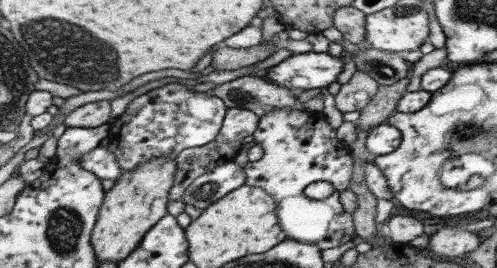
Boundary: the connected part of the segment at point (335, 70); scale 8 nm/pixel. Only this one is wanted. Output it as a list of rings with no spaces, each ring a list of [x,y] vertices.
[[[309,51],[291,54],[286,59],[265,70],[262,75],[272,84],[291,89],[292,76],[308,79],[306,88],[327,87],[331,82],[343,78],[344,63],[341,57],[333,57],[327,52]]]

